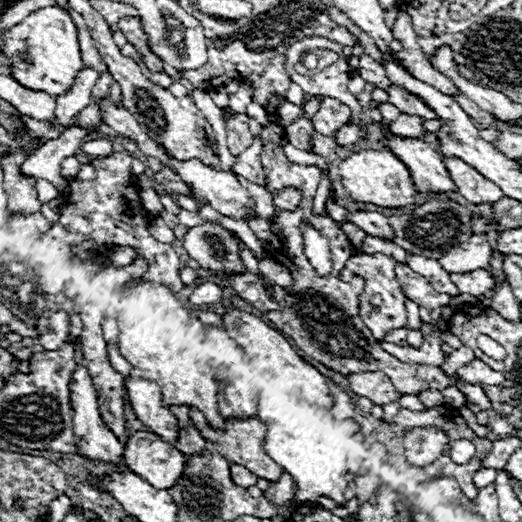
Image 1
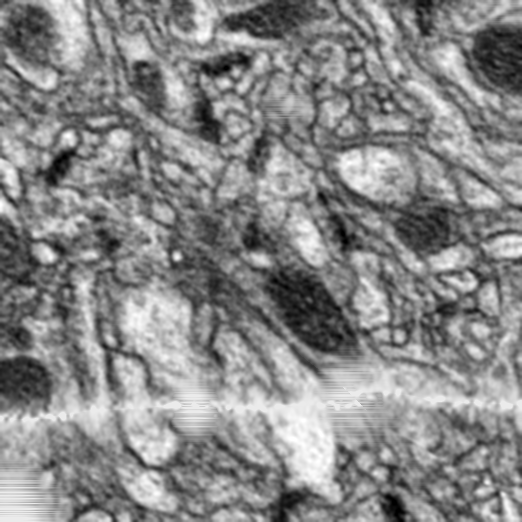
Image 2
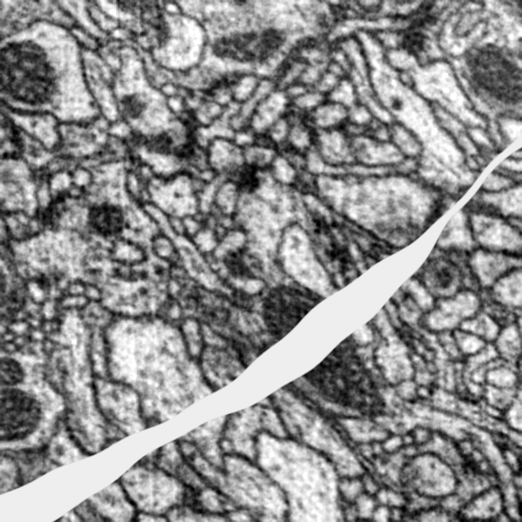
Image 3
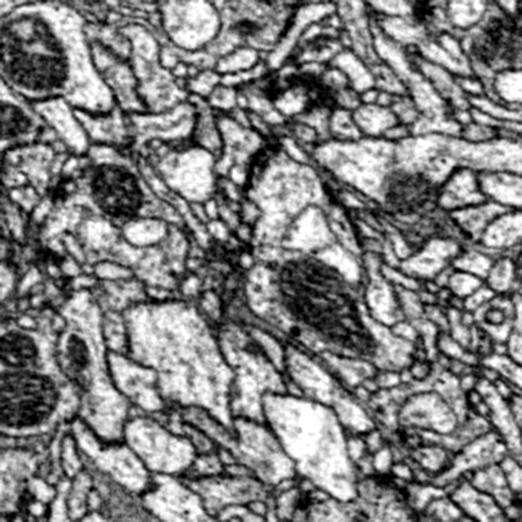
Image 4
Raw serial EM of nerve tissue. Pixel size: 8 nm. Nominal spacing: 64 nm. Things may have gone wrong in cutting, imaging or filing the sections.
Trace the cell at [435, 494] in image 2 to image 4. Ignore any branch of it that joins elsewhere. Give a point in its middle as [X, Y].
[434, 459]

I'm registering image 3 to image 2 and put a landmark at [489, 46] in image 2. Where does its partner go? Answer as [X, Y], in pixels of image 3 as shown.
[477, 64]

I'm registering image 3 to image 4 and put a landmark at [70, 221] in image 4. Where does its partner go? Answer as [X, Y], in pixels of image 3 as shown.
[60, 243]

